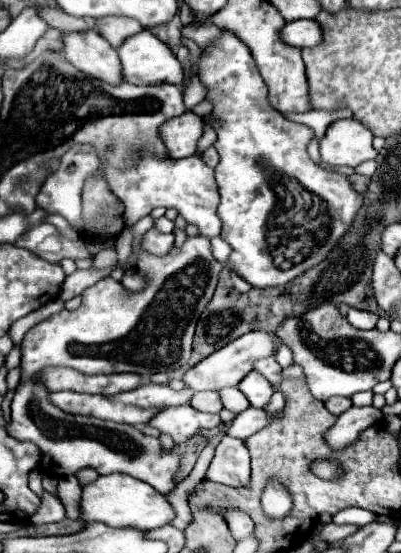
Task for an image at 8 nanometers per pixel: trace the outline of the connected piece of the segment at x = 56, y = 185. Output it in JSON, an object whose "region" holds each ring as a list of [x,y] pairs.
{"region":[[[75,145],[73,149],[69,149],[59,163],[59,169],[55,173],[51,173],[45,181],[45,185],[41,187],[39,195],[37,195],[37,205],[45,207],[49,213],[59,213],[63,215],[69,225],[73,225],[75,229],[83,227],[81,221],[81,189],[85,183],[85,177],[97,169],[99,161],[97,161],[97,153],[93,149],[93,145]]]}

